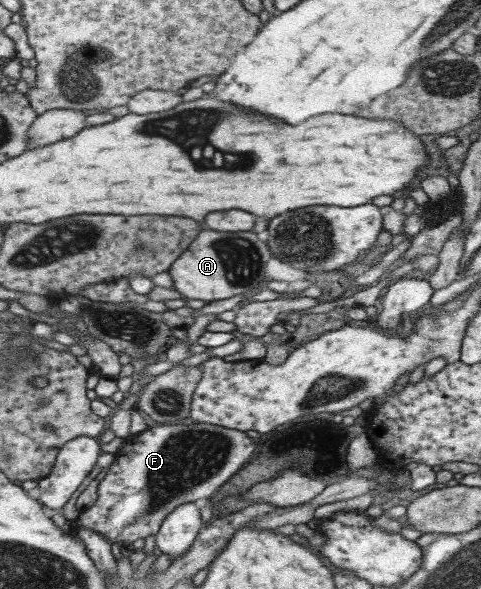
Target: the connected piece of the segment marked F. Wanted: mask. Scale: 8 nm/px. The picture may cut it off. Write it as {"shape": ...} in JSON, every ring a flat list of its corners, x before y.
{"shape":[[175,423,147,428,139,435,131,435,124,441,124,447,115,454,116,459,97,487,97,500,89,507,80,510,74,524,79,528,90,528,102,534,113,544,132,544,139,538,149,538,157,534,165,517,175,508,188,502,204,503,221,486,243,468,243,464,255,452,255,442,245,432,215,426,207,423,189,425]]}

